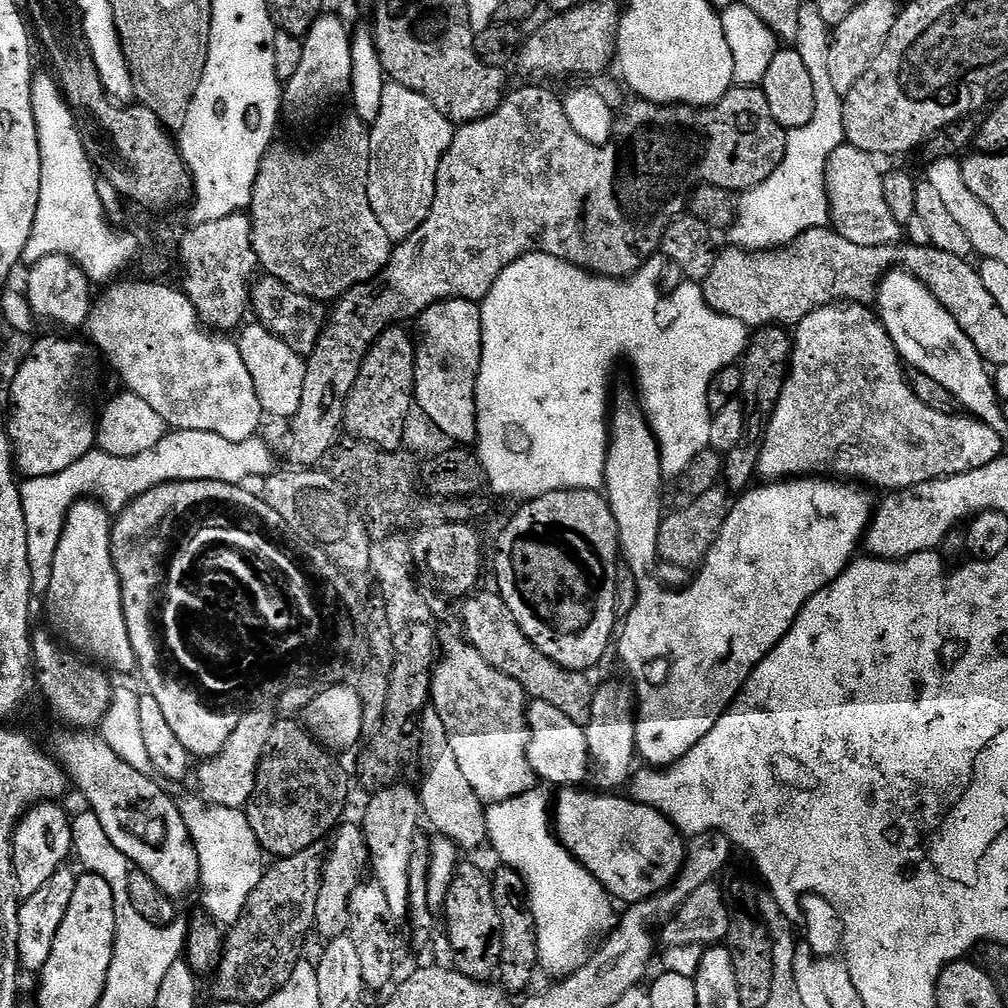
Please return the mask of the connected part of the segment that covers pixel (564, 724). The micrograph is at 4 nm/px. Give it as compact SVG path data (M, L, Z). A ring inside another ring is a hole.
M532 700L528 705L528 761L532 771L543 783L545 780L548 784L556 784L555 786L583 785L587 776L589 779L592 762L583 727L570 722L570 718L566 718L558 706Z

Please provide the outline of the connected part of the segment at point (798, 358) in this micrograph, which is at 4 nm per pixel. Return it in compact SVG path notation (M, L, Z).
M845 302L839 306L819 308L806 314L806 318L802 318L794 328L792 362L788 366L788 377L782 386L778 406L774 410L770 422L763 429L764 441L760 444L760 456L758 452L758 459L756 460L757 473L761 477L764 476L763 479L768 482L779 482L793 478L835 478L840 482L859 482L864 486L873 484L876 488L888 488L884 490L899 490L922 482L941 480L944 476L978 470L982 466L1000 459L1005 451L1005 441L993 428L967 414L950 416L946 412L939 412L926 406L922 402L922 398L918 398L914 394L909 377L907 375L904 377L904 372L906 373L905 365L896 352L896 347L892 345L890 334L874 315L871 307Z

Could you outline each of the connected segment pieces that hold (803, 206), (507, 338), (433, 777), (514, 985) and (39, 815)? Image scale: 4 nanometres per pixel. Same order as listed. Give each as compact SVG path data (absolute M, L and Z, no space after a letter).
M815 2L801 3L798 10L798 34L794 41L796 53L802 58L814 82L814 118L806 126L793 128L788 132L786 154L782 162L758 186L738 196L736 214L739 227L768 228L769 249L783 248L798 239L811 228L823 228L829 223L828 188L826 187L826 166L830 154L845 143L844 101L834 90L830 79L830 46L832 38L826 18L818 11Z
M531 252L528 256L518 258L502 274L496 276L494 286L489 290L479 305L482 318L482 346L480 347L480 369L476 379L476 444L487 487L493 488L500 496L509 496L515 502L537 500L551 492L570 490L586 490L600 492L604 488L604 471L606 470L606 454L608 453L608 433L610 431L610 391L608 383L612 380L612 371L619 360L629 360L636 371L636 388L638 404L642 409L644 419L652 428L656 436L656 444L660 448L660 474L664 478L681 476L698 458L698 454L708 448L710 442L710 422L714 412L708 409L708 391L712 388L712 379L723 368L743 357L748 346L750 330L742 322L729 316L718 314L704 297L704 289L696 282L680 282L669 296L660 296L660 292L648 281L647 267L639 268L632 276L617 278L614 276L596 276L593 272L586 272L583 268L576 268L564 260L554 258L550 254Z
M431 706L420 715L419 772L420 811L423 819L432 823L433 833L445 836L461 850L485 847L488 844L486 805L478 798L478 794L474 794L470 782L466 782L466 777L462 775L454 750L450 747L450 734L446 734L446 726L438 710Z
M497 867L497 872L491 873L490 879L494 890L494 906L498 906L498 918L500 919L500 937L502 938L502 954L500 955L500 967L498 969L498 984L505 992L527 993L532 979L538 973L538 938L536 937L536 923L534 914L528 906L526 899L528 886L513 868Z
M56 802L38 804L17 827L12 842L12 861L16 867L16 887L21 897L27 898L42 890L42 886L54 878L56 871L69 863L68 856L70 860L73 855L72 821L69 813L64 813L60 806Z

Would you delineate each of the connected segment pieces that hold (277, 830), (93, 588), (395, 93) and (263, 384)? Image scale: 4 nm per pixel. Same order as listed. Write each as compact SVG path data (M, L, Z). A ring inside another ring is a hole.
M280 718L273 723L270 742L266 742L266 750L256 771L254 794L246 805L250 826L261 848L269 857L293 856L307 848L317 847L321 843L319 840L328 831L331 833L345 819L344 807L348 804L348 780L344 777L343 770L336 765L336 760L337 757L333 753L323 748L308 733L303 723L292 718Z
M91 498L77 500L74 507L68 512L58 550L54 554L54 570L50 574L46 603L48 603L48 612L52 615L57 630L69 640L67 643L77 653L83 654L89 661L95 662L113 673L135 673L138 668L136 655L134 646L130 642L130 634L126 630L120 579L112 561L113 523L113 517L95 500Z
M385 83L378 118L370 126L368 141L368 205L374 210L382 230L393 242L414 234L430 212L436 189L436 171L452 141L454 125L425 96L401 84Z
M259 322L245 323L239 329L238 343L242 362L246 362L246 370L254 378L254 390L258 390L261 413L285 418L295 416L298 402L302 402L302 382L306 382L305 357Z

